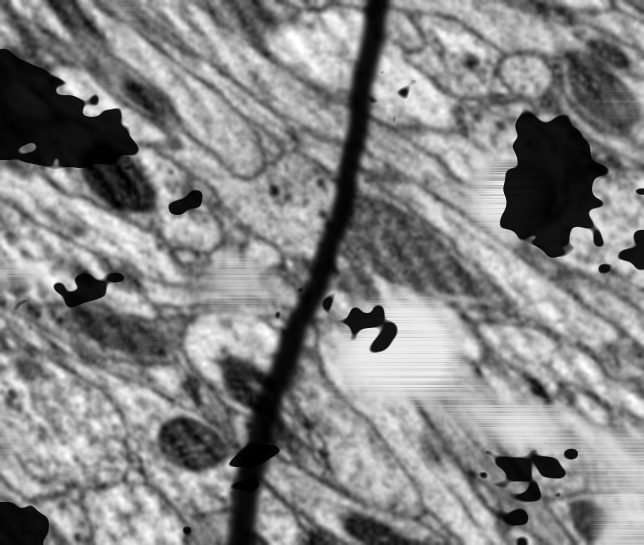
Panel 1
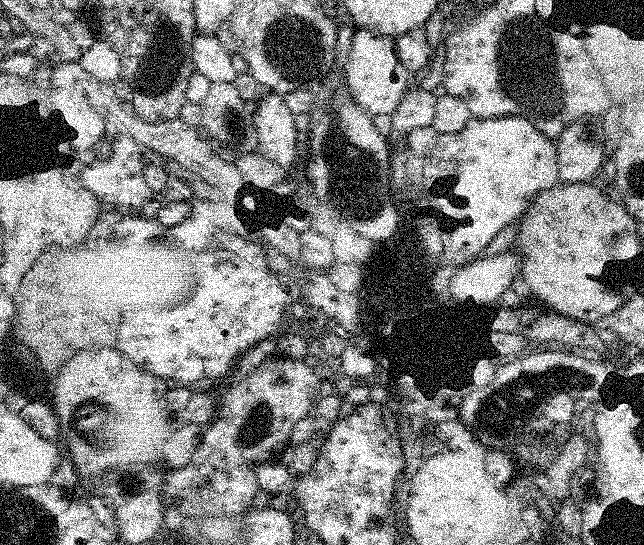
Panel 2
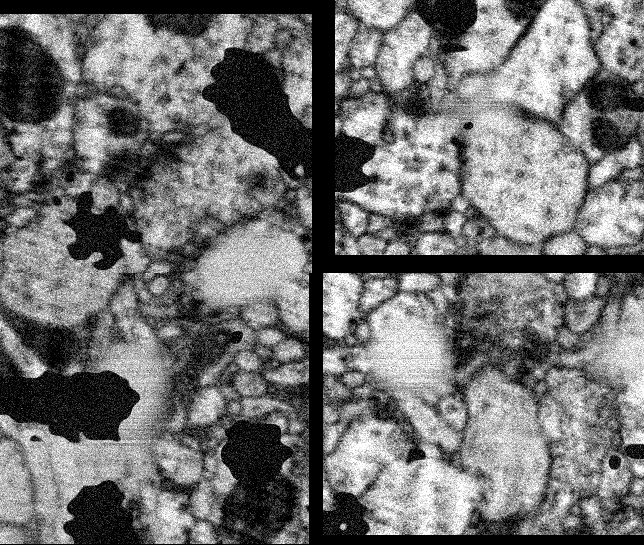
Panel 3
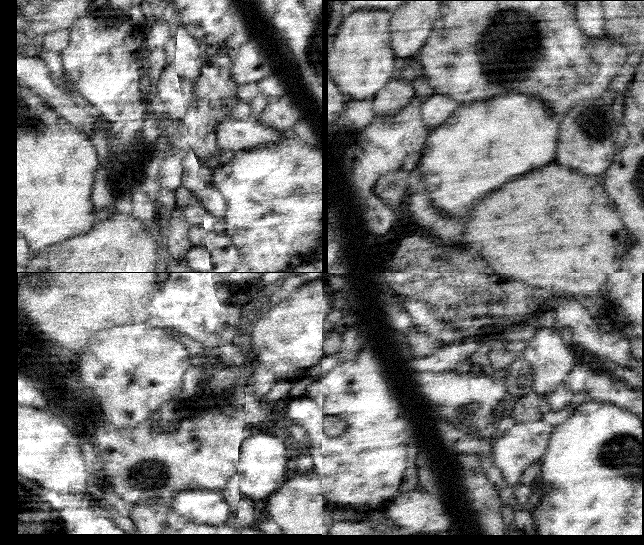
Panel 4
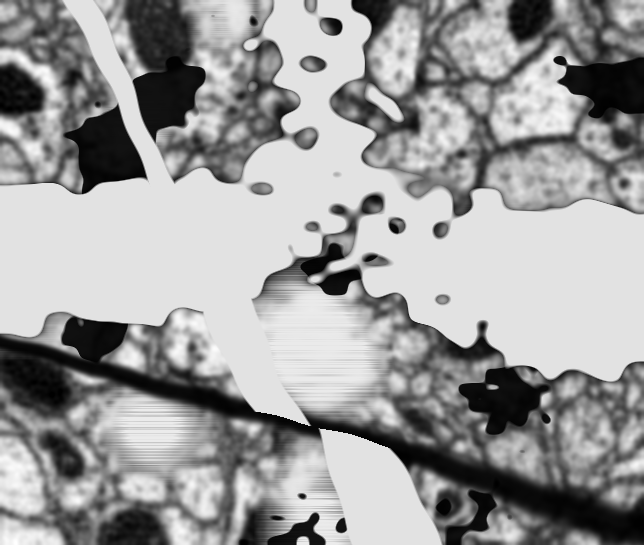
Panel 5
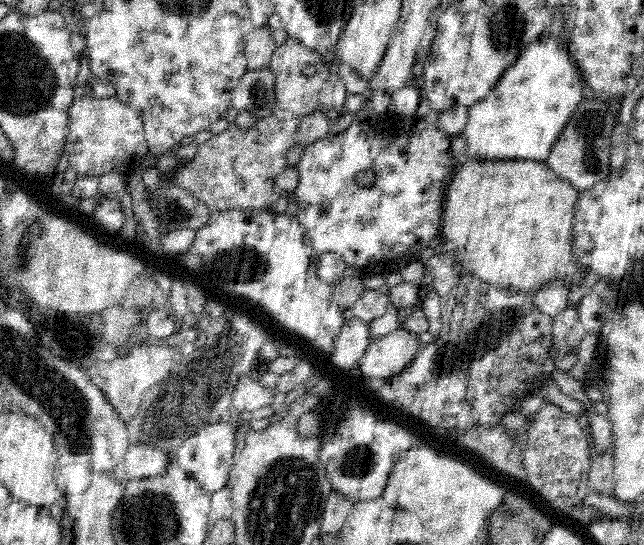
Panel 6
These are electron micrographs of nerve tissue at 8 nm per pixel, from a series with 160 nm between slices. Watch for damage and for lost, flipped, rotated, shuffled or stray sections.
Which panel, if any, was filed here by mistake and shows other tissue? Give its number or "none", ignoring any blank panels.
1

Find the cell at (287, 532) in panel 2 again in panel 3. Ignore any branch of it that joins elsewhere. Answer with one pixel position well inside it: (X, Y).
(179, 457)

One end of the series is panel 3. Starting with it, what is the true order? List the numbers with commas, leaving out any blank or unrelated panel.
3, 6, 5, 4, 2

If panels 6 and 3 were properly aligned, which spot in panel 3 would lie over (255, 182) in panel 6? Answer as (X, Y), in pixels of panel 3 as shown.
(257, 176)

